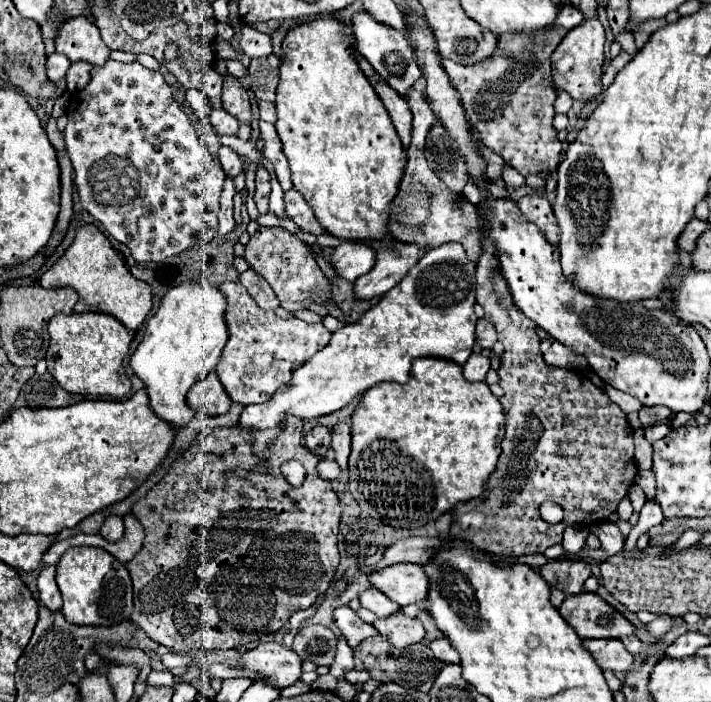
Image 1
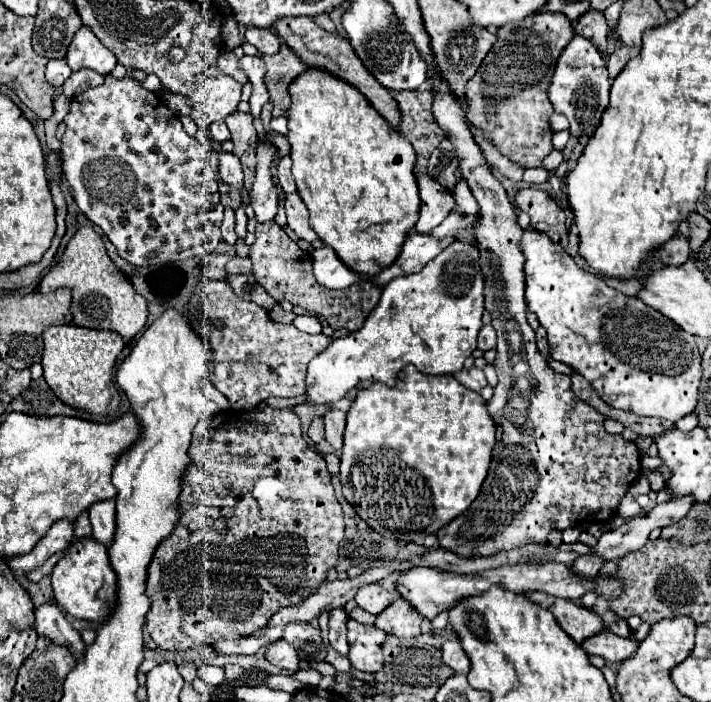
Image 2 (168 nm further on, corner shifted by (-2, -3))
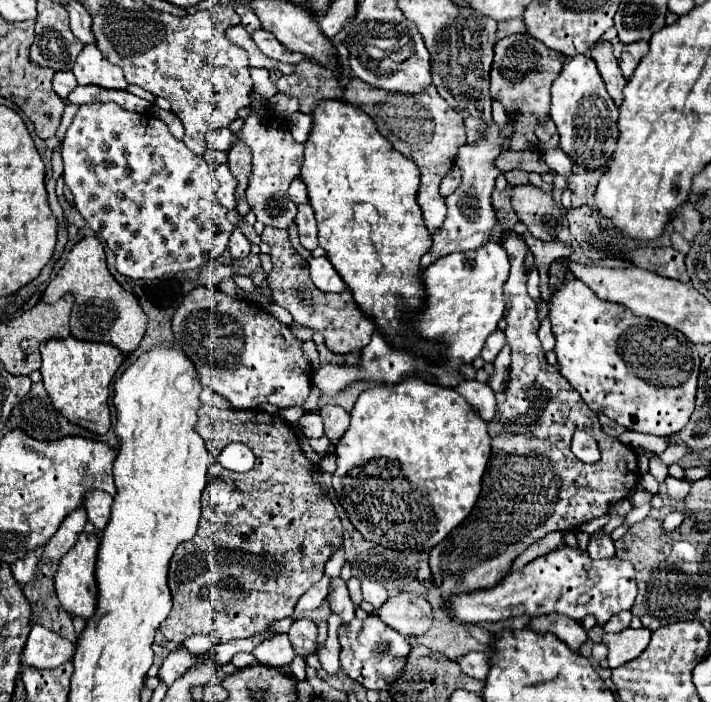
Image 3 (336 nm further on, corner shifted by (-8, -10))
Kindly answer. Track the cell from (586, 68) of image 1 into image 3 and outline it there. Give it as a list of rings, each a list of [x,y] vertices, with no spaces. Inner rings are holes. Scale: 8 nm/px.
[[[576,55],[564,63],[558,79],[552,83],[550,119],[558,127],[560,147],[584,169],[602,169],[608,165],[618,139],[618,105],[608,95],[596,63],[588,55]]]

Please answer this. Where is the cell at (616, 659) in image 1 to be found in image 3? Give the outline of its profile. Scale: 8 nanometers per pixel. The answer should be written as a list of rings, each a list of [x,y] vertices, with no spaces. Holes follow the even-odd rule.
[[[646,627],[640,629],[624,629],[622,633],[604,633],[602,643],[608,647],[608,665],[616,669],[632,659],[636,659],[644,647],[650,643],[650,631]]]

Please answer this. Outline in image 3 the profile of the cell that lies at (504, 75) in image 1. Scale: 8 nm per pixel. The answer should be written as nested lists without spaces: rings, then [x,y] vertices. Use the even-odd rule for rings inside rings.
[[[528,33],[504,37],[494,45],[494,63],[490,71],[490,97],[494,101],[500,101],[506,113],[516,123],[510,143],[512,151],[538,149],[540,141],[536,137],[536,129],[542,121],[548,119],[550,85],[558,77],[564,61],[566,55],[560,55],[560,51],[552,51],[544,47],[544,43],[532,39],[532,35]]]

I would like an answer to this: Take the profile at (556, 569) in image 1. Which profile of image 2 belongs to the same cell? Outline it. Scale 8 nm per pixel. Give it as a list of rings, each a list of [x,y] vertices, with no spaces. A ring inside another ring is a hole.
[[[586,554],[586,556],[580,556],[578,560],[574,560],[574,570],[582,578],[594,578],[600,572],[600,568],[604,566],[604,562],[606,560],[602,560],[598,554]]]

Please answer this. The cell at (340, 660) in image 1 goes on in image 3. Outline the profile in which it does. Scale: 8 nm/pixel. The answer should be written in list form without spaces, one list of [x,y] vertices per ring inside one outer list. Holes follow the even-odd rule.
[[[338,577],[330,581],[330,593],[326,597],[326,601],[330,603],[330,609],[334,615],[338,615],[342,619],[342,623],[350,623],[354,619],[354,603],[348,595],[346,583]]]

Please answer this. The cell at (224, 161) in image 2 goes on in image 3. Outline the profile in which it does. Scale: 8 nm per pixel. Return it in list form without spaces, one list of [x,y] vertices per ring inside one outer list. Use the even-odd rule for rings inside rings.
[[[222,163],[222,165],[218,165],[214,169],[214,177],[216,177],[218,185],[220,185],[220,189],[218,189],[218,201],[228,211],[232,211],[236,207],[236,197],[234,197],[234,193],[236,193],[236,179],[234,179],[232,171],[228,171],[228,165]]]

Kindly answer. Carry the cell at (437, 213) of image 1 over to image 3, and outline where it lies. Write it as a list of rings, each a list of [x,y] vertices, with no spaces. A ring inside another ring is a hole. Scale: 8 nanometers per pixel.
[[[352,77],[344,87],[344,99],[360,107],[364,113],[368,113],[376,125],[378,131],[390,139],[394,149],[408,155],[410,159],[416,159],[420,167],[420,189],[418,189],[418,203],[422,207],[426,229],[432,233],[444,223],[446,219],[446,203],[444,197],[438,191],[438,185],[442,177],[448,173],[456,159],[456,151],[466,143],[464,135],[464,121],[462,117],[448,107],[446,99],[440,99],[434,85],[426,87],[426,91],[418,95],[408,93],[394,93],[370,87],[368,83]]]

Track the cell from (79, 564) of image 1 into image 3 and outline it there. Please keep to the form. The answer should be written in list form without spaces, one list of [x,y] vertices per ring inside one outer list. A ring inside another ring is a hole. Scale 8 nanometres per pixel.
[[[82,533],[80,539],[76,541],[76,545],[60,559],[58,563],[58,571],[54,577],[56,583],[56,595],[58,601],[62,603],[62,607],[70,613],[70,615],[78,615],[84,619],[90,619],[96,603],[98,603],[98,589],[96,589],[96,557],[98,557],[98,547],[100,547],[100,539],[92,533]]]

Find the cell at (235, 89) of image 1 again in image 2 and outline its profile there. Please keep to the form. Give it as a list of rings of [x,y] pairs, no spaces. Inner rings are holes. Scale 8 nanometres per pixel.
[[[244,112],[230,114],[224,122],[230,130],[230,140],[234,142],[234,154],[242,162],[244,170],[244,190],[252,188],[254,180],[254,164],[256,164],[256,128],[252,124],[252,116]]]

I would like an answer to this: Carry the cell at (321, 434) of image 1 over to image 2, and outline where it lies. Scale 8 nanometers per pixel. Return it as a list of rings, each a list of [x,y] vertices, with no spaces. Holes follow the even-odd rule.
[[[314,418],[310,422],[310,428],[308,428],[308,436],[312,438],[312,442],[322,442],[324,440],[324,428],[322,428],[322,418]]]

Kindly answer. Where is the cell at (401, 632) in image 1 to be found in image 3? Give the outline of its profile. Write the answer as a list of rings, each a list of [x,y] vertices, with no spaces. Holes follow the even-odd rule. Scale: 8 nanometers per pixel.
[[[398,593],[378,609],[378,617],[400,635],[420,637],[432,625],[432,607],[422,595]]]

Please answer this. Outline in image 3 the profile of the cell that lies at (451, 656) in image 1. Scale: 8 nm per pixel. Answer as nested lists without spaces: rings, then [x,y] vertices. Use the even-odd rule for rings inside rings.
[[[468,653],[468,655],[460,657],[456,663],[460,665],[460,669],[462,669],[466,675],[470,675],[470,677],[474,677],[474,679],[480,679],[480,681],[486,679],[488,669],[490,669],[490,665],[488,665],[488,655],[486,655],[486,653]]]

